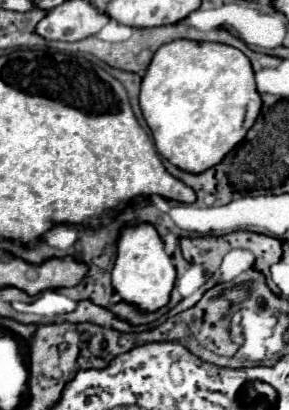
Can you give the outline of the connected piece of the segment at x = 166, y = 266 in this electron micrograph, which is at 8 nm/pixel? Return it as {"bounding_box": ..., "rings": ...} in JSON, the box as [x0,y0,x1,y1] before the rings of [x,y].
{"bounding_box":[111,223,175,311],"rings":[[[137,223],[123,227],[117,239],[117,259],[111,271],[113,287],[121,295],[123,301],[133,303],[145,311],[157,311],[167,305],[173,283],[175,283],[175,267],[171,257],[165,253],[165,245],[151,223]]]}

